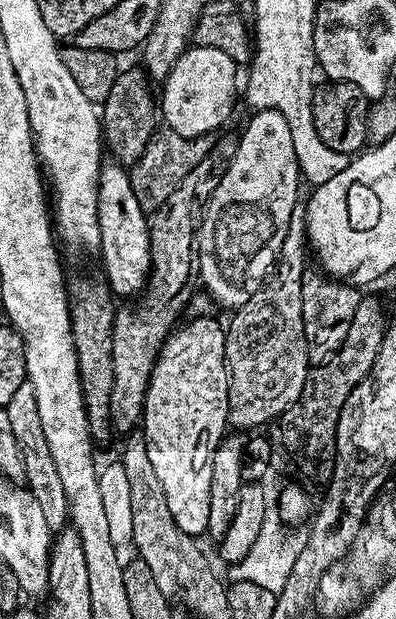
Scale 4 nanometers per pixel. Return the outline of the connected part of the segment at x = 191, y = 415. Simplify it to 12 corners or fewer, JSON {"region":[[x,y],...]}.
{"region":[[222,321],[169,333],[145,394],[175,526],[208,530],[229,424]]}

